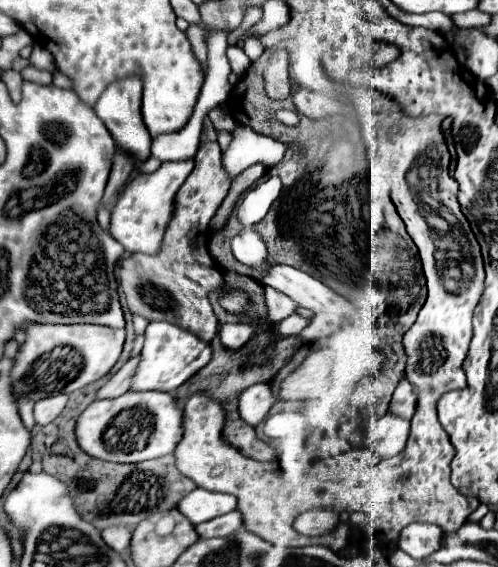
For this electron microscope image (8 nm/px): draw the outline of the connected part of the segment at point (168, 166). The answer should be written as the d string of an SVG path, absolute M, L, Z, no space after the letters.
M193 160L185 162L165 162L153 174L141 174L131 180L119 194L115 208L111 210L111 226L109 234L123 244L127 252L143 252L143 254L157 254L161 248L163 232L173 216L175 208L175 194L193 170Z

